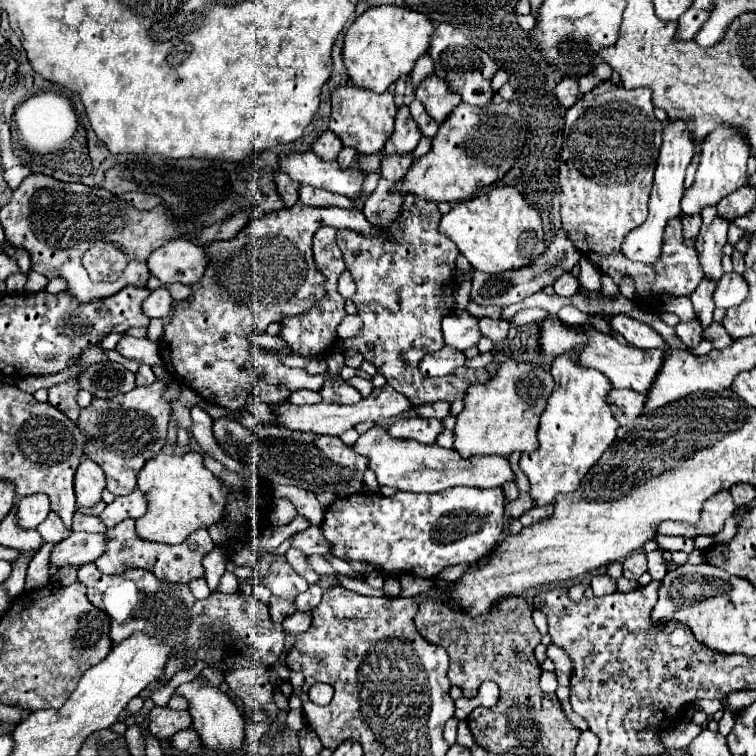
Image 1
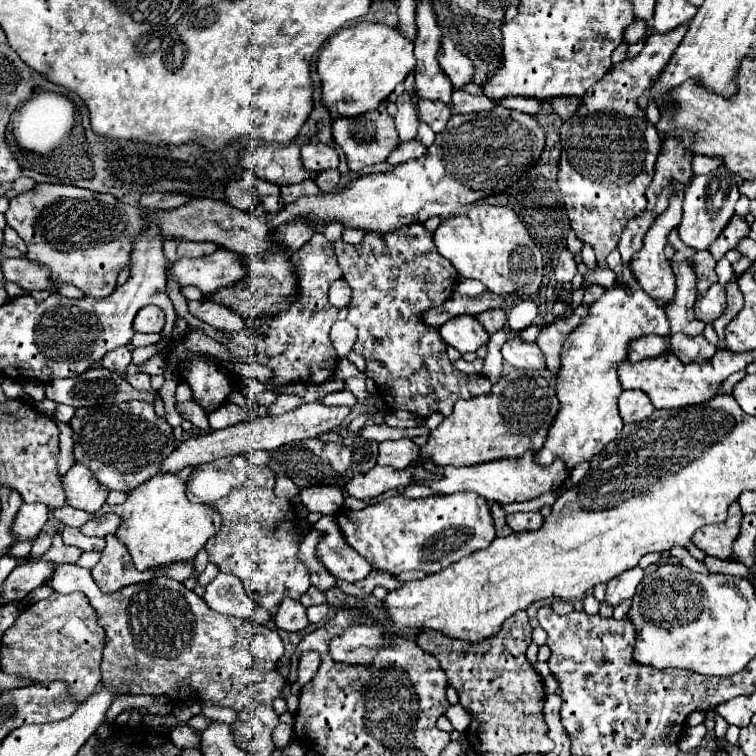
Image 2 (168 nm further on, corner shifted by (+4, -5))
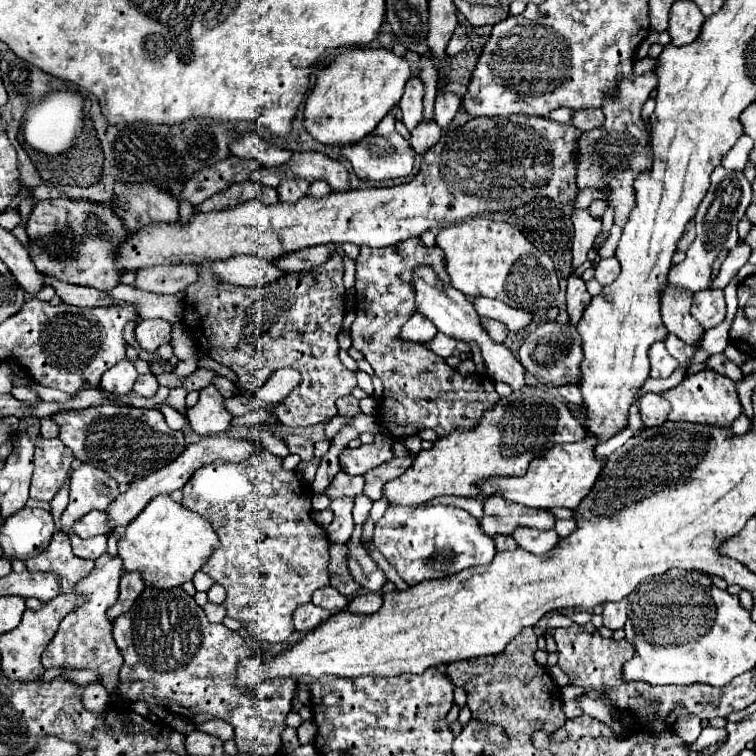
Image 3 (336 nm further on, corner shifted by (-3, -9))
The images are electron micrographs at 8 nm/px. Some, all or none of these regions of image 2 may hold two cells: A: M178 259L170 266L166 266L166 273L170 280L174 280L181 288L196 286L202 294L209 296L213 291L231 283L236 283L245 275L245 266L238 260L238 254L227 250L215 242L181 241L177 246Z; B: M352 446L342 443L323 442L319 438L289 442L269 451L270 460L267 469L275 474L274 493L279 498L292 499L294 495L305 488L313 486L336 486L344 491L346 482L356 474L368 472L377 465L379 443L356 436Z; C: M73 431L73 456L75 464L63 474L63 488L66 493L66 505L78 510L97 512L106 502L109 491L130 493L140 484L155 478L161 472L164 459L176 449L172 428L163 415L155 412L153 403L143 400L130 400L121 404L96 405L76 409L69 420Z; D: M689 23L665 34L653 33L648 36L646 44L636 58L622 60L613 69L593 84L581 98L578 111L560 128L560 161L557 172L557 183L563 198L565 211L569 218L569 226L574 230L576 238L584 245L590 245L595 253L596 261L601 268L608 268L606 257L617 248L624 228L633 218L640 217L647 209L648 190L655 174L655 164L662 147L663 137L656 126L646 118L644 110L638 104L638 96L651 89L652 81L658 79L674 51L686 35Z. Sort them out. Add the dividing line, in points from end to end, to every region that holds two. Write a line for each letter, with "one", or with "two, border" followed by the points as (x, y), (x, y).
A: two, border (221, 248), (205, 255), (178, 257)
B: two, border (275, 475), (277, 473), (285, 475), (299, 490)
C: two, border (75, 462), (78, 461), (85, 465), (93, 477), (108, 491)
D: one

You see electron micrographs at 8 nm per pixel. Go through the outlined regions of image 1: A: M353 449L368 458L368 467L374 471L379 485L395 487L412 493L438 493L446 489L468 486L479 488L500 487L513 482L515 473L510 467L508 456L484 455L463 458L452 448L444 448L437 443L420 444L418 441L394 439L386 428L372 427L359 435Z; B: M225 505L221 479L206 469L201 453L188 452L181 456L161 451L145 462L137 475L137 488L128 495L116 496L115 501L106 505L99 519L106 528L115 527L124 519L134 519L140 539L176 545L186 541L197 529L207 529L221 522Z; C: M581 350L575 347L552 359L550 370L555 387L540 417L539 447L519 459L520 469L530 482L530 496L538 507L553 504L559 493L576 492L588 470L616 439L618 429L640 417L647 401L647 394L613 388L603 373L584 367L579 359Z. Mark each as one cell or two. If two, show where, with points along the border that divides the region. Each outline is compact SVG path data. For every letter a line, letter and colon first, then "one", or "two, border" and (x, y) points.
A: one
B: two, border (137, 487), (146, 499), (146, 511), (135, 520)
C: two, border (612, 387), (606, 399), (613, 417), (620, 426)

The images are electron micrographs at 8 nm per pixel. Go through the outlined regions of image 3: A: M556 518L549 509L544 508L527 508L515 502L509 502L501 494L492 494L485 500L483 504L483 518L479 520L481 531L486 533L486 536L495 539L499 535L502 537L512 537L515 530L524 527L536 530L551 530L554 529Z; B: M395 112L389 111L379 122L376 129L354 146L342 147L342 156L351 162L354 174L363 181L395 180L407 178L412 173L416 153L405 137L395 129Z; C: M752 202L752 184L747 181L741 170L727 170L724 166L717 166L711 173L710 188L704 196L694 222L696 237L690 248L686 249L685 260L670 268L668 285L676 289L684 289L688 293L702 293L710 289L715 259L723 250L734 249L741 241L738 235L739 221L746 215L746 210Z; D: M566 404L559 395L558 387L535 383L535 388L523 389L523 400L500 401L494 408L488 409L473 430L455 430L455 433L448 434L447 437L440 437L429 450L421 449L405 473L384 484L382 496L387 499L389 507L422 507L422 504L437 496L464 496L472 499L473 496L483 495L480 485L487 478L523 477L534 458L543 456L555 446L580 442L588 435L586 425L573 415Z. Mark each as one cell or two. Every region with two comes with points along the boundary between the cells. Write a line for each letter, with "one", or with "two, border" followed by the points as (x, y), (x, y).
A: one
B: one
C: one
D: one

